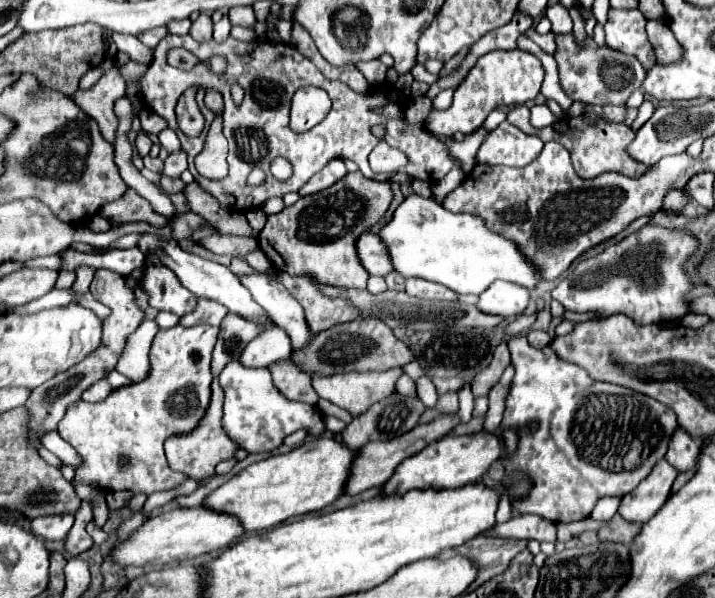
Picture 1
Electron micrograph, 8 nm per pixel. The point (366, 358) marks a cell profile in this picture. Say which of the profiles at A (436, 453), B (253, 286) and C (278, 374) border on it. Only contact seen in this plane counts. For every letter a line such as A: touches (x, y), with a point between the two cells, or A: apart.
A: apart
B: touches (307, 345)
C: touches (299, 365)

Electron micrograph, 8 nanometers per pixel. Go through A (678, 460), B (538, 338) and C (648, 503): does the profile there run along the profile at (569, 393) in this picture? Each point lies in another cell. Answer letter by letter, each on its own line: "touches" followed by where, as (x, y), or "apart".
A: touches (669, 441)
B: touches (534, 346)
C: touches (644, 478)

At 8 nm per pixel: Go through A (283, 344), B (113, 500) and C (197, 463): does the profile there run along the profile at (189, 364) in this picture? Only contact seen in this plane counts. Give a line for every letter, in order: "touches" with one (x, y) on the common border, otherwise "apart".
A: apart
B: touches (120, 490)
C: touches (187, 433)

